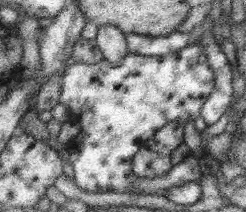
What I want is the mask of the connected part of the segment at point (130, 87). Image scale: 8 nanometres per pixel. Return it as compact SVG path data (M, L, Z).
M196 42L162 56L127 53L118 65L110 65L106 59L94 64L68 65L60 79L59 104L68 109L68 122L77 122L80 126L77 136L65 143L66 157L73 168L75 185L84 192L144 194L136 186L138 176L132 174L132 157L143 142L168 122L194 122L213 86L213 72L206 62L203 49Z

